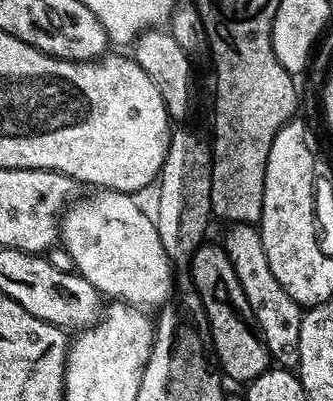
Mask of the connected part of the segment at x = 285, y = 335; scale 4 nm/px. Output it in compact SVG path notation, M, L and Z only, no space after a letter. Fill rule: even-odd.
M230 224L225 229L226 239L221 239L220 245L226 251L228 260L232 260L232 268L236 268L236 280L240 280L244 296L248 296L248 304L256 316L256 324L262 331L271 359L282 368L297 367L303 307L298 306L296 300L292 300L292 296L280 288L280 280L272 276L272 268L268 268L268 256L264 256L259 227L254 224Z

